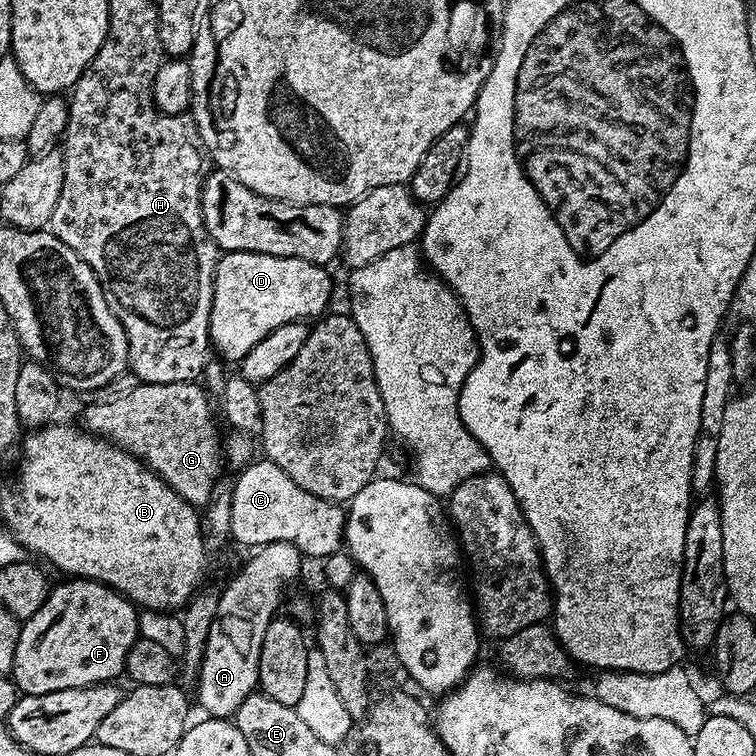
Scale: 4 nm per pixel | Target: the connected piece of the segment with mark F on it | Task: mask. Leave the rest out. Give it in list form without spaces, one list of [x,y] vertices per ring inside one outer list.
[[[68,578],[65,579],[65,584],[60,584],[51,589],[46,598],[46,602],[42,602],[42,606],[38,610],[38,614],[34,614],[29,620],[23,621],[20,637],[18,638],[18,646],[14,654],[14,662],[12,663],[11,675],[14,677],[17,689],[21,693],[30,696],[41,696],[42,694],[50,694],[60,690],[70,690],[71,688],[85,688],[91,684],[107,684],[117,679],[116,675],[121,675],[124,672],[124,659],[130,650],[130,646],[138,638],[136,632],[136,612],[138,613],[137,605],[131,600],[120,595],[114,588],[108,587],[106,584],[100,584],[97,580],[85,580],[83,578]]]

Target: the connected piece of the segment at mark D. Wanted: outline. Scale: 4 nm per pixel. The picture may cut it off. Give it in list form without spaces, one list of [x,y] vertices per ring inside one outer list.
[[[226,252],[219,258],[221,260],[216,264],[216,277],[212,280],[212,309],[208,316],[206,312],[206,333],[211,347],[215,351],[217,348],[226,359],[233,362],[243,360],[251,348],[258,346],[258,342],[262,342],[262,338],[266,338],[266,334],[278,326],[295,320],[308,322],[319,317],[332,296],[332,280],[324,273],[327,271],[306,260],[261,252]]]

